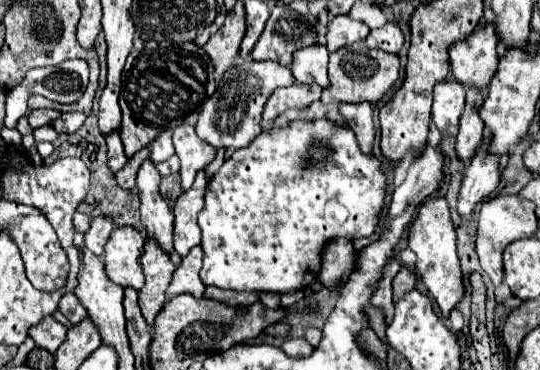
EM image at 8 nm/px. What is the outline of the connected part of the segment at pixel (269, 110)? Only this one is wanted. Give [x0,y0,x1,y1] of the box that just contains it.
[262,83,322,121]

